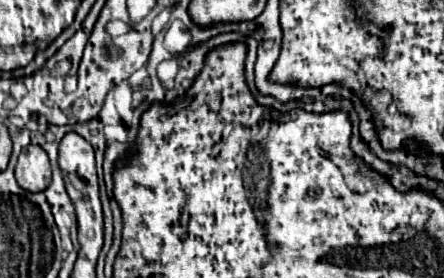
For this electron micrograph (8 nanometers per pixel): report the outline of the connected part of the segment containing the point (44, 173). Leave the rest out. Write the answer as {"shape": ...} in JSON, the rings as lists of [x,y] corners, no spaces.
{"shape":[[[28,145],[22,149],[16,165],[16,181],[24,191],[38,193],[44,191],[52,181],[52,171],[48,163],[48,155],[42,147]]]}

